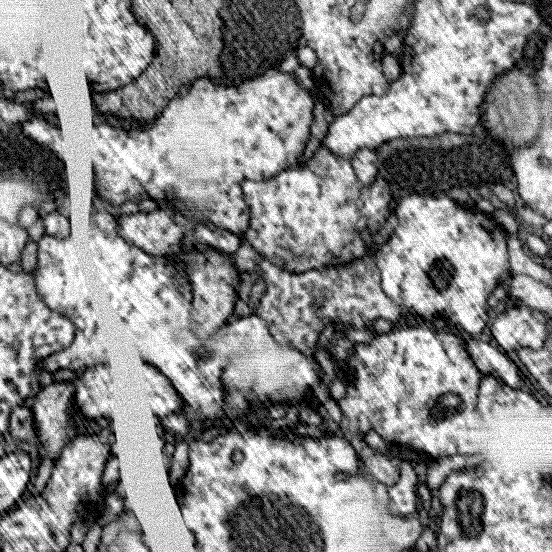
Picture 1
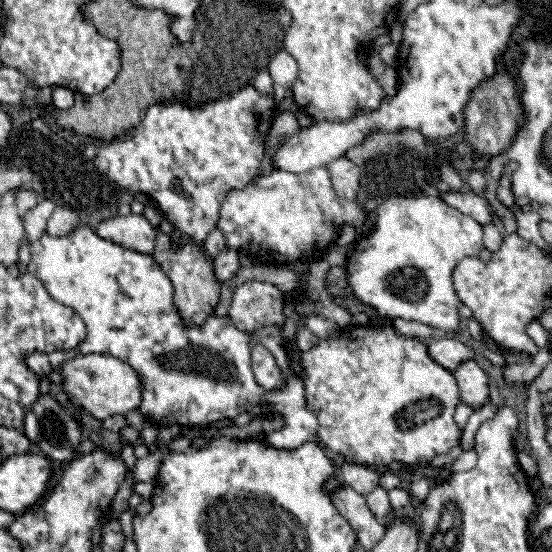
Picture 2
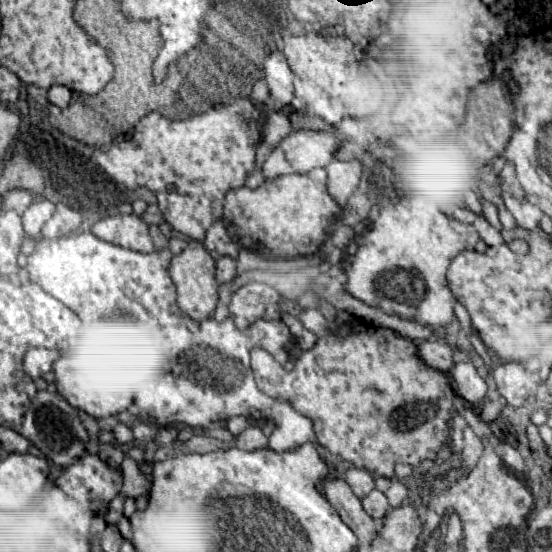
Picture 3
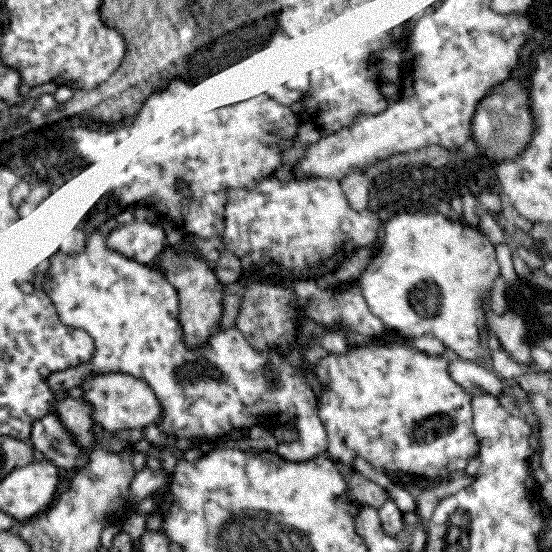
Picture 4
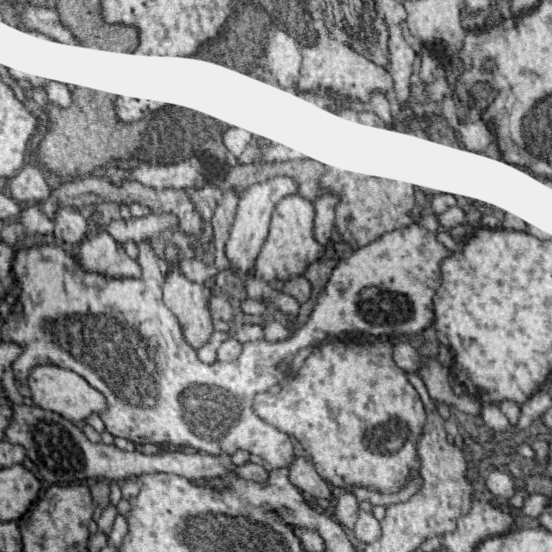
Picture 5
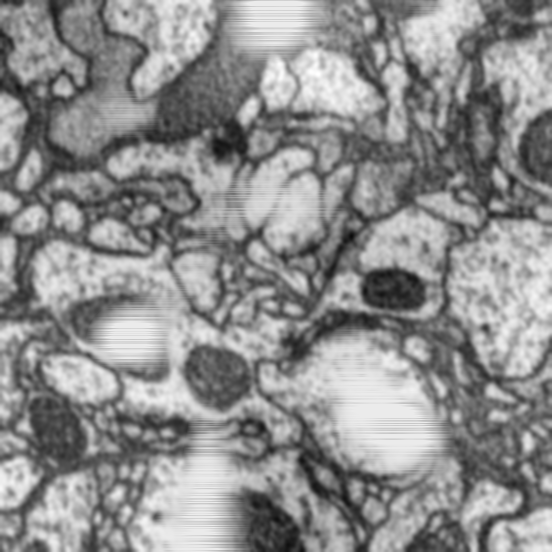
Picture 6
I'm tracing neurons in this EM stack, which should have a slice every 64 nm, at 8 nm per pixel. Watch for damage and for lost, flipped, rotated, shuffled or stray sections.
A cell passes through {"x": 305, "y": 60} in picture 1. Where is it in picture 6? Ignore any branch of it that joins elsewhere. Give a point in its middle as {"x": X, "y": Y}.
{"x": 278, "y": 88}

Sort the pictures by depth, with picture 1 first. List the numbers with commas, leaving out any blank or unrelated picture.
1, 4, 2, 3, 6, 5

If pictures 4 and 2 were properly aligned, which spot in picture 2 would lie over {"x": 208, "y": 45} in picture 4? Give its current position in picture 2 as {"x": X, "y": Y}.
{"x": 216, "y": 59}

